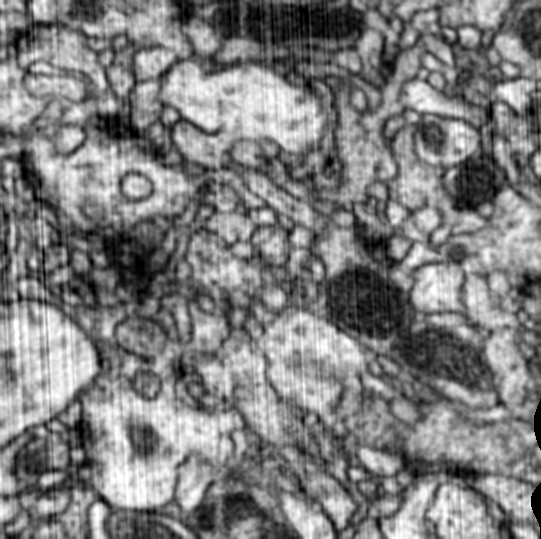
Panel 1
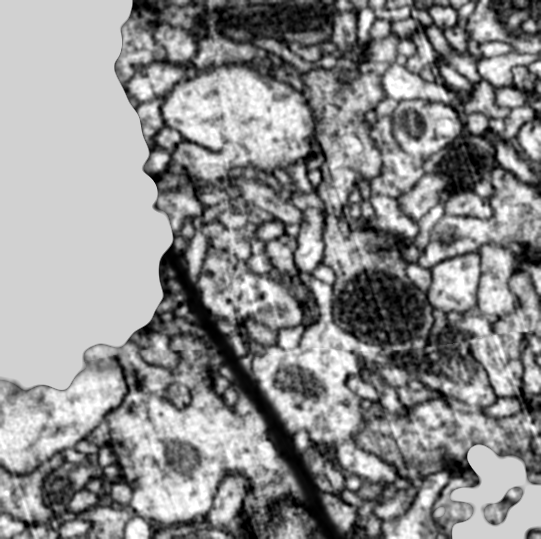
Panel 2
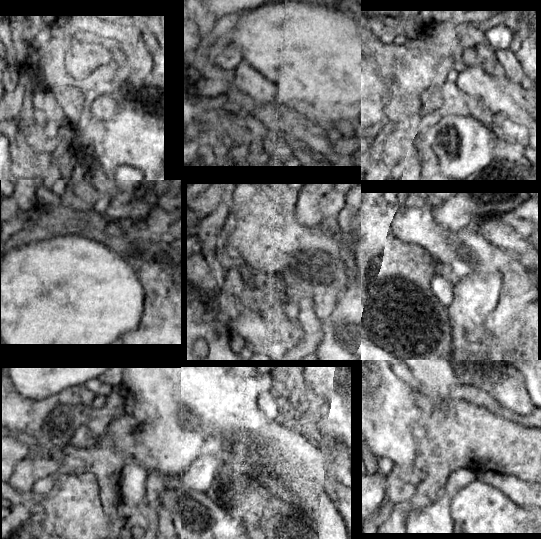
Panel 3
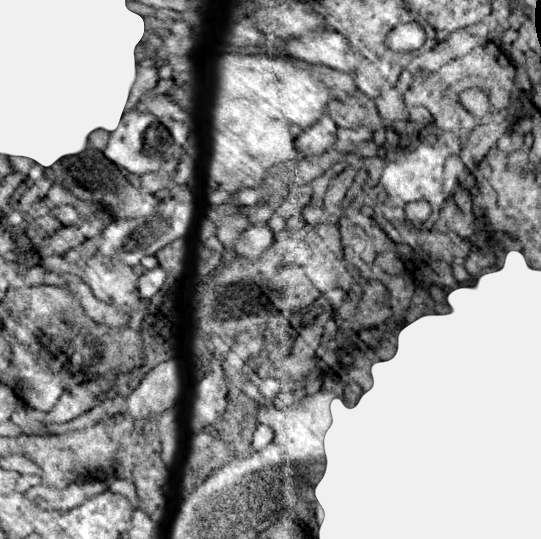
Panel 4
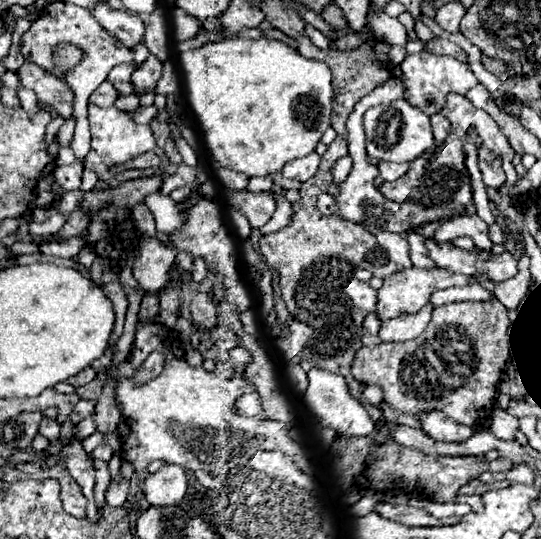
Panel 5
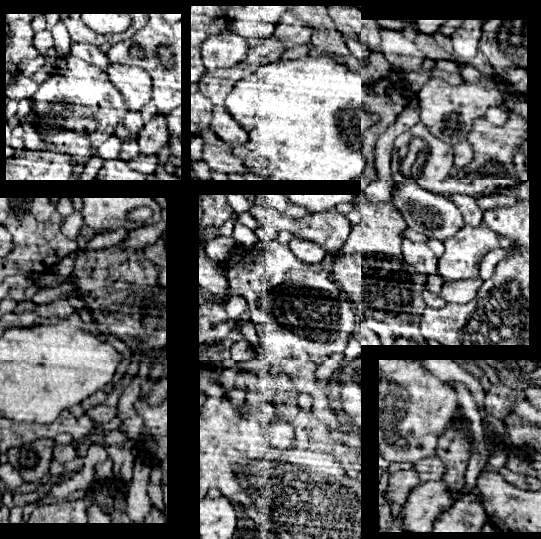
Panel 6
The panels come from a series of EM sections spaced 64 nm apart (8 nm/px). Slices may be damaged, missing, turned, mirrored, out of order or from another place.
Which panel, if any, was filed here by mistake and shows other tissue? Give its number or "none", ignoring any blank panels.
none

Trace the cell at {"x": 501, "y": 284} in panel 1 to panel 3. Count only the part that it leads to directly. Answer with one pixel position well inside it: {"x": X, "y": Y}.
{"x": 517, "y": 291}

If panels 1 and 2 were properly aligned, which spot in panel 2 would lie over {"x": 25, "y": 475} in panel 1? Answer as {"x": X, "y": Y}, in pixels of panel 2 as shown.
{"x": 57, "y": 499}

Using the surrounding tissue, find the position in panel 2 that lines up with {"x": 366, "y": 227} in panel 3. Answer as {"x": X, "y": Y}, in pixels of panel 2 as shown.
{"x": 331, "y": 255}

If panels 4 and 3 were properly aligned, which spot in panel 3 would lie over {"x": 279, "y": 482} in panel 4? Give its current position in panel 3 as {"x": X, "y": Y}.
{"x": 250, "y": 448}

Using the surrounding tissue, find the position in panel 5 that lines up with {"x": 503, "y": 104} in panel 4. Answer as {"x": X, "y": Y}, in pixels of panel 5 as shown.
{"x": 36, "y": 59}

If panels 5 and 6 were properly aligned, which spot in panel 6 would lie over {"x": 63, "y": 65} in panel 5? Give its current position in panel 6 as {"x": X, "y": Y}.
{"x": 72, "y": 119}

